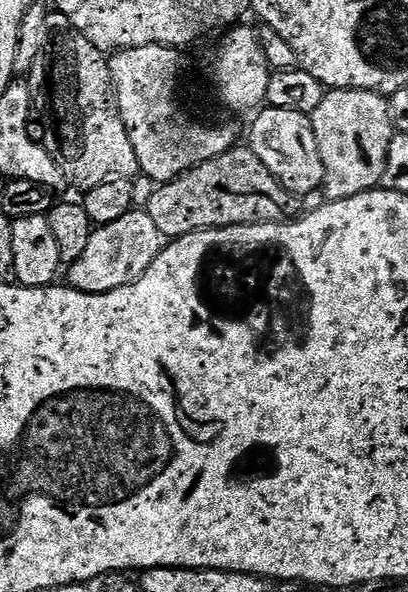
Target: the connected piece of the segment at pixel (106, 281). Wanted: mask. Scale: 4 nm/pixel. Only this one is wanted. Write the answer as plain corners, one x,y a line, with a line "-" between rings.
132,210
124,214
124,218
116,218
116,222
97,225
84,254
80,254
80,258
69,265
69,287
88,294
104,294
120,286
135,284
144,270
156,262
167,243
168,237
160,234
156,222
152,222
145,210

